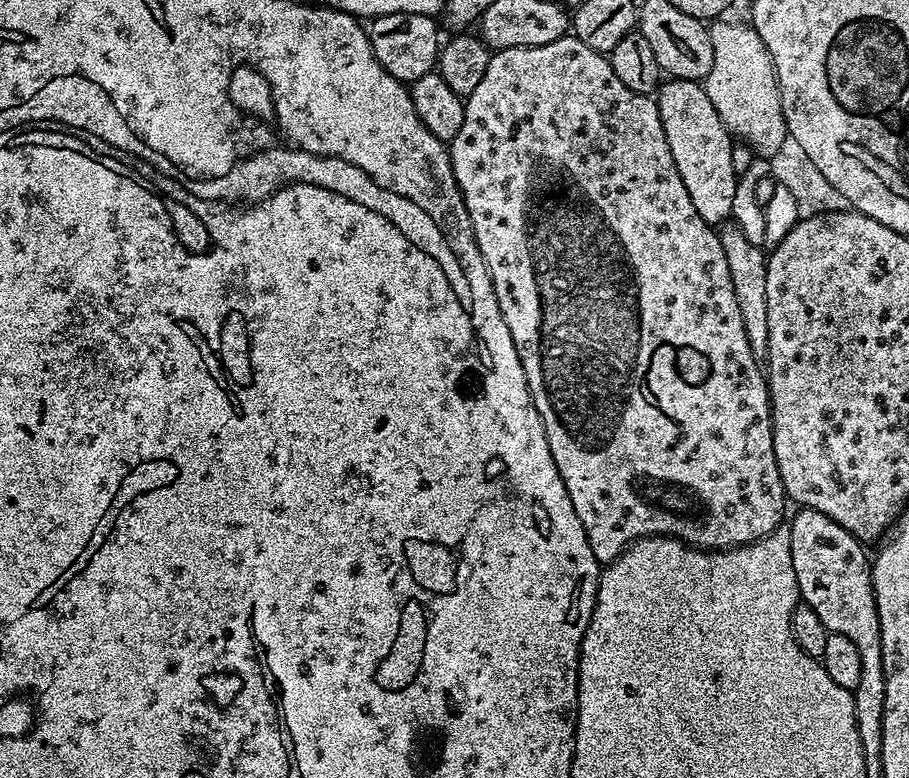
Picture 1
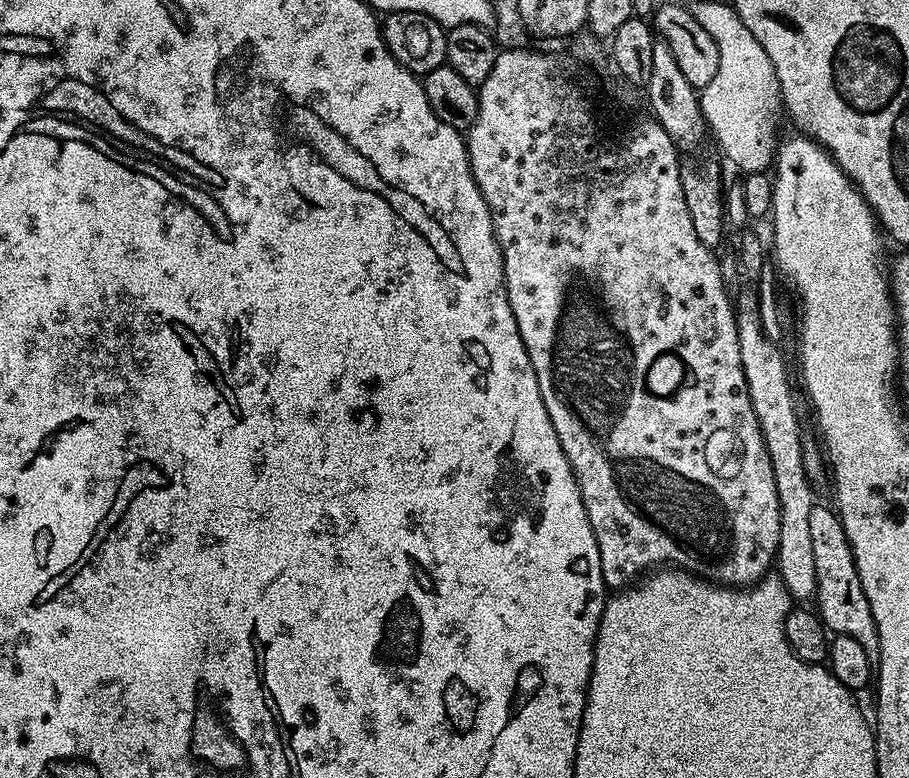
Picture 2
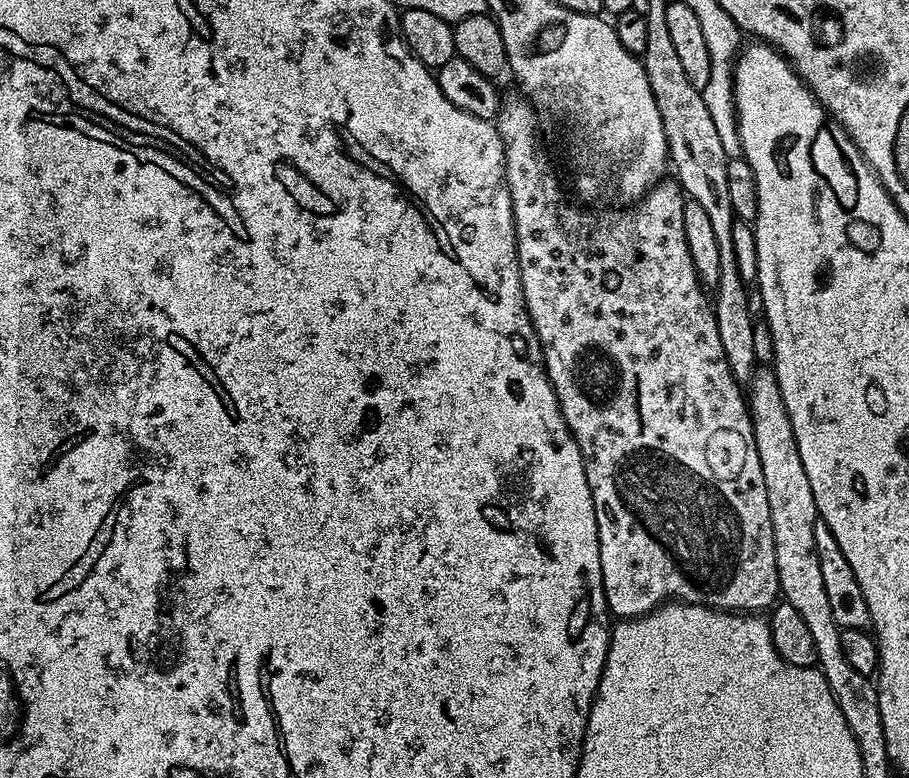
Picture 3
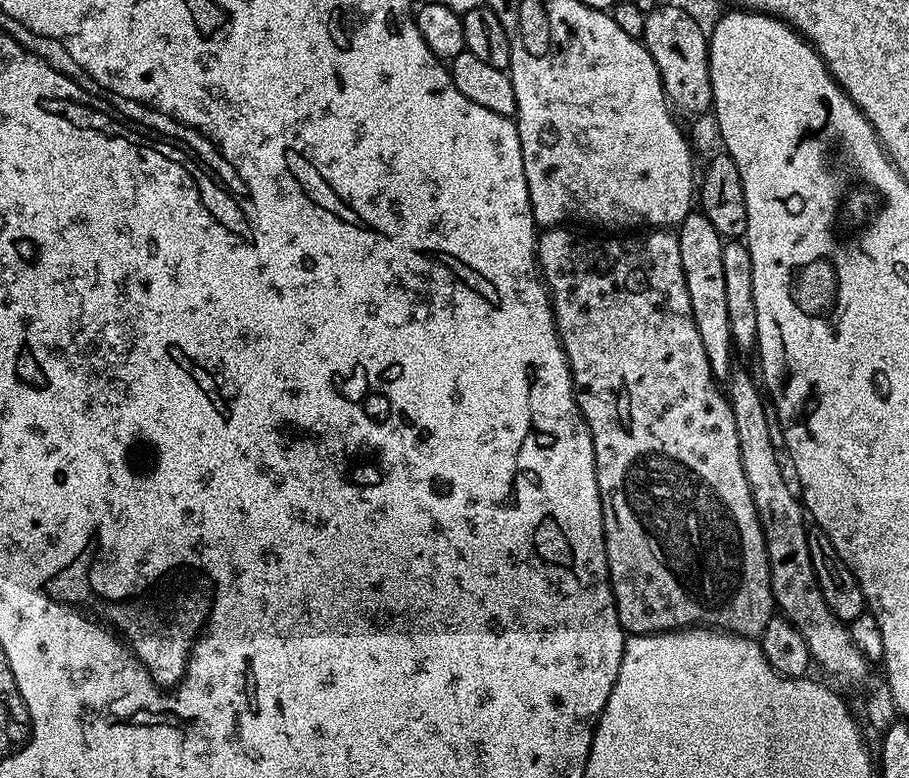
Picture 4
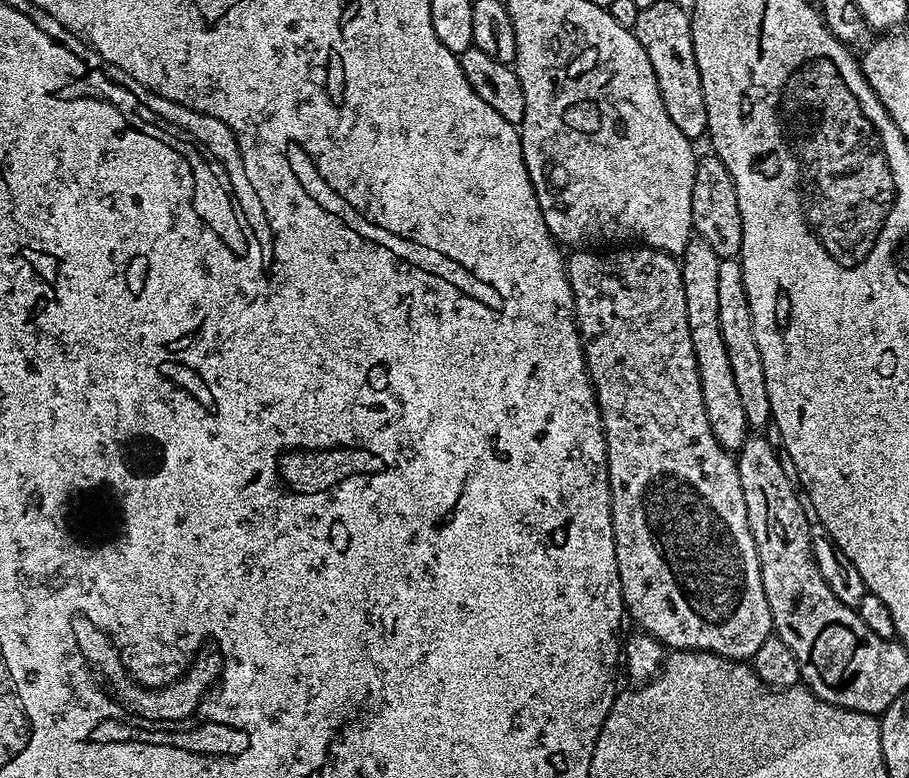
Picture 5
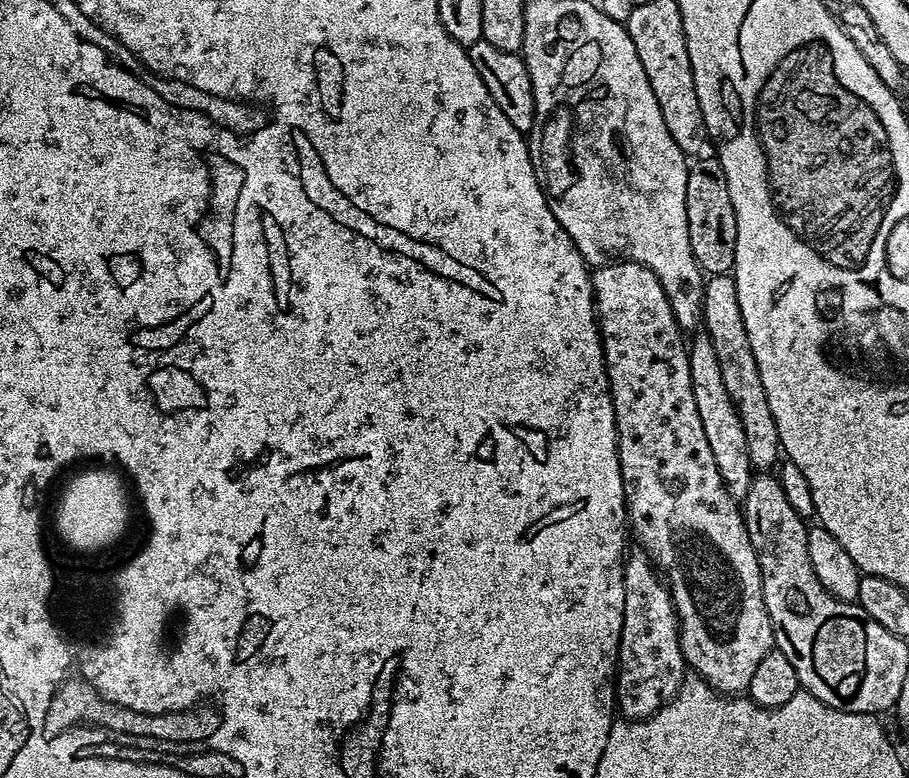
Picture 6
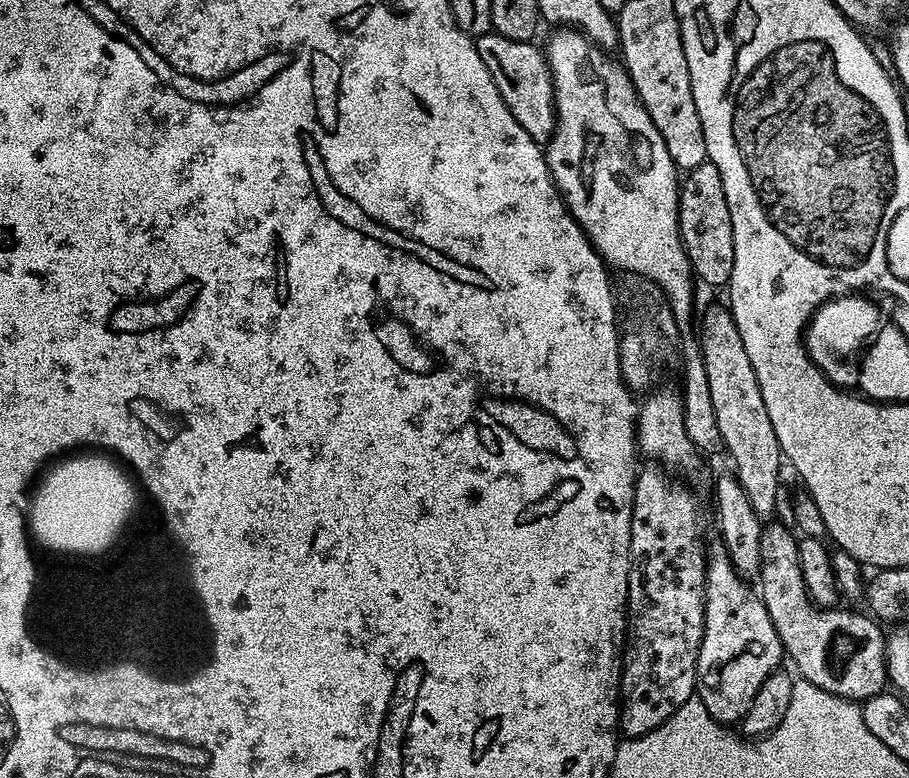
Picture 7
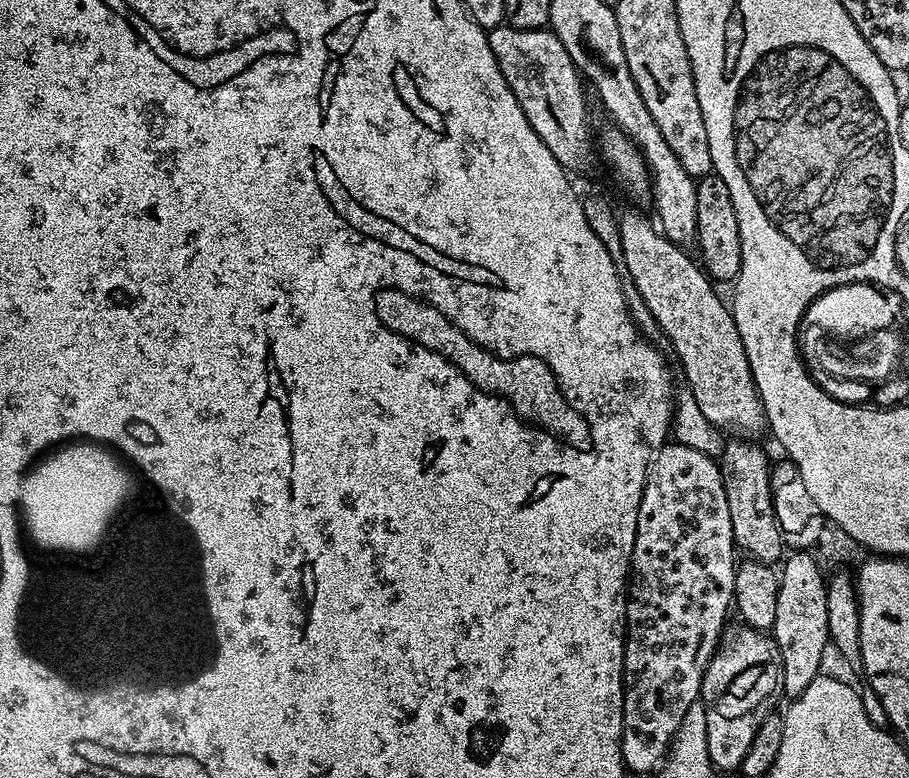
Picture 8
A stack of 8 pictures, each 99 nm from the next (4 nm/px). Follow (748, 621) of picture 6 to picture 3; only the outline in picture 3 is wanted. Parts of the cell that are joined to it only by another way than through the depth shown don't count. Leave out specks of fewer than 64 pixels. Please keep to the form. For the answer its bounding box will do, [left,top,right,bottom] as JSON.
[494,96,780,618]

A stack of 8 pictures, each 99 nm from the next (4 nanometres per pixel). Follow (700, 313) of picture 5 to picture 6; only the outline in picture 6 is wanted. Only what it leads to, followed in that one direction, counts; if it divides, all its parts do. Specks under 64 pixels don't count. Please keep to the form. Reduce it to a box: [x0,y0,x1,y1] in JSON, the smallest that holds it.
[688,334,754,502]

